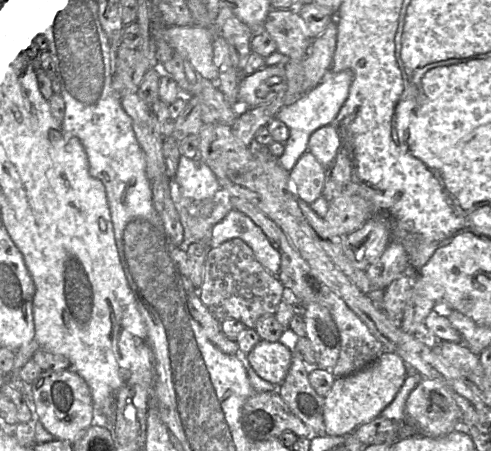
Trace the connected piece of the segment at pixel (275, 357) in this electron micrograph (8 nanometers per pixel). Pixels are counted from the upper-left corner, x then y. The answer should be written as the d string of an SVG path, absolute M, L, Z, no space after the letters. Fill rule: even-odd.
M290 339L287 342L268 342L260 340L245 355L245 362L257 375L278 387L285 379L291 365L294 346Z

